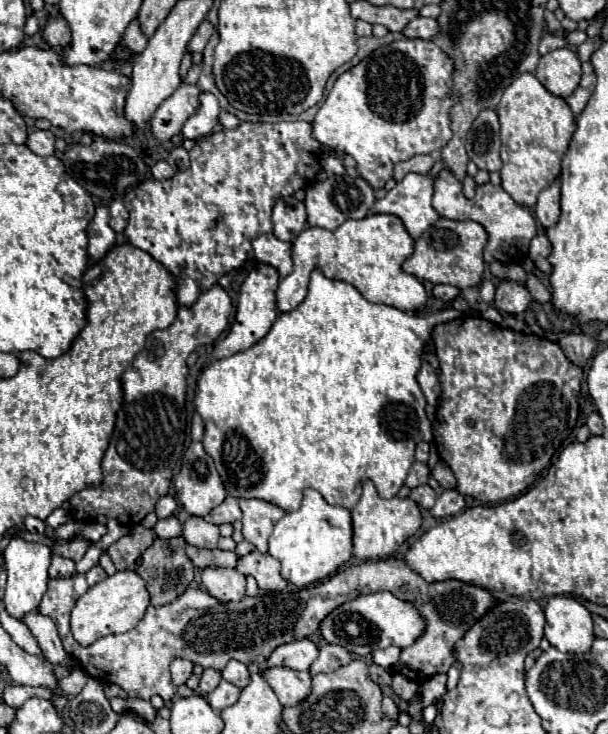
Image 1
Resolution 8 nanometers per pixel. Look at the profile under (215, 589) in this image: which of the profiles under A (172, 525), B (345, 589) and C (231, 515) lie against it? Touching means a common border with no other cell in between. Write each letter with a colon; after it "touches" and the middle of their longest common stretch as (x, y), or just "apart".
A: apart
B: touches (217, 597)
C: apart

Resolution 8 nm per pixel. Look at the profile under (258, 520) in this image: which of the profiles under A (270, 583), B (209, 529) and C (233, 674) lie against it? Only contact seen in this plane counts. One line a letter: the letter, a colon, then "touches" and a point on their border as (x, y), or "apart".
A: touches (260, 552)
B: apart
C: apart

